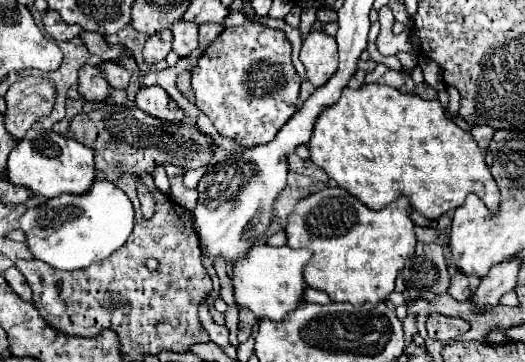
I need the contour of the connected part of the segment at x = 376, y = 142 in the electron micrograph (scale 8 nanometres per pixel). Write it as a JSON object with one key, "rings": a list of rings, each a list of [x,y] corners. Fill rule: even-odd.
{"rings":[[[363,84],[359,90],[351,90],[349,86],[343,88],[339,102],[327,106],[317,116],[309,140],[309,154],[313,164],[335,180],[337,186],[345,188],[351,196],[359,198],[373,210],[385,208],[399,196],[411,196],[411,206],[423,216],[435,220],[441,214],[461,206],[469,192],[479,194],[491,212],[499,206],[497,184],[471,134],[447,120],[439,100],[429,102],[417,94],[403,94],[391,86]]]}

